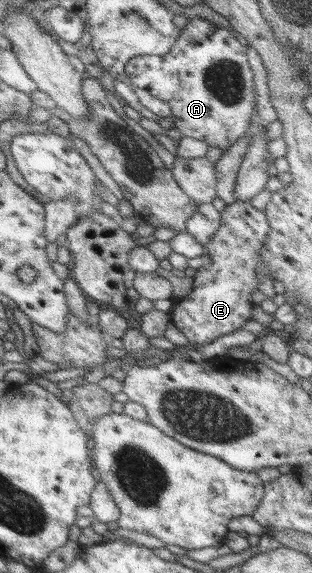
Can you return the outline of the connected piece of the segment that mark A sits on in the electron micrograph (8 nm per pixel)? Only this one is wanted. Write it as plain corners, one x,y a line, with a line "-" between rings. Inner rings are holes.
200,17
187,21
165,54
130,58
124,64
124,71
133,86
143,88
166,104
173,120
171,128
179,130
183,137
203,140
211,148
226,151
238,138
244,136
250,120
256,116
257,95
253,86
253,75
245,58
245,47
226,29
216,27

